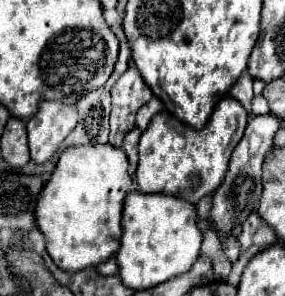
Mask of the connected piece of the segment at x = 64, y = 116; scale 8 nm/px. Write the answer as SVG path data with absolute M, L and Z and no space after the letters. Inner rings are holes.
M42 100L38 112L26 124L32 160L42 164L48 158L52 158L58 152L62 140L74 130L76 124L76 106L68 106L56 100Z

